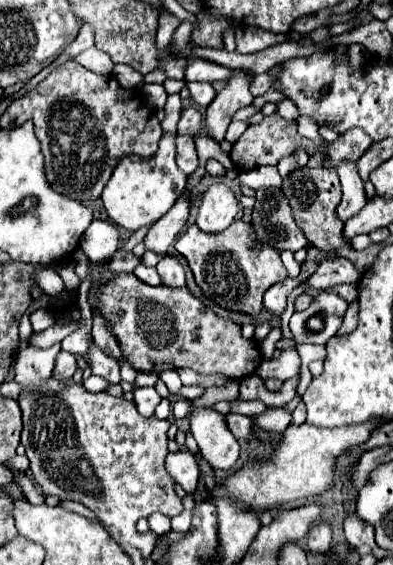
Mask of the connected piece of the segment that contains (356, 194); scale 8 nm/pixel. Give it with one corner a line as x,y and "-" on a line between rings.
339,161
335,165
335,171
339,173
341,185
343,185
343,203
337,207
337,215
345,221
347,217
355,215
363,209
367,203
363,181
359,179
359,173
355,171
355,161

